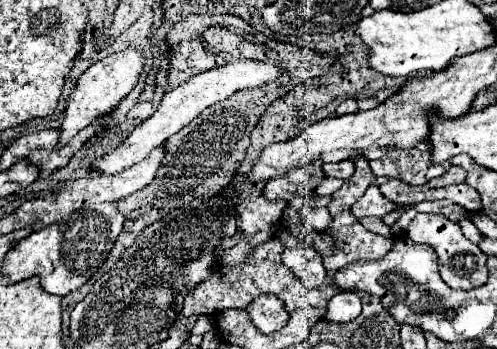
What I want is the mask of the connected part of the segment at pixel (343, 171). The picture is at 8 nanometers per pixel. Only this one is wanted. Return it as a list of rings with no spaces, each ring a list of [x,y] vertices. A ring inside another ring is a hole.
[[[346,159],[346,161],[338,161],[338,163],[324,163],[322,171],[326,177],[338,177],[338,179],[346,179],[348,175],[354,173],[354,161]]]

